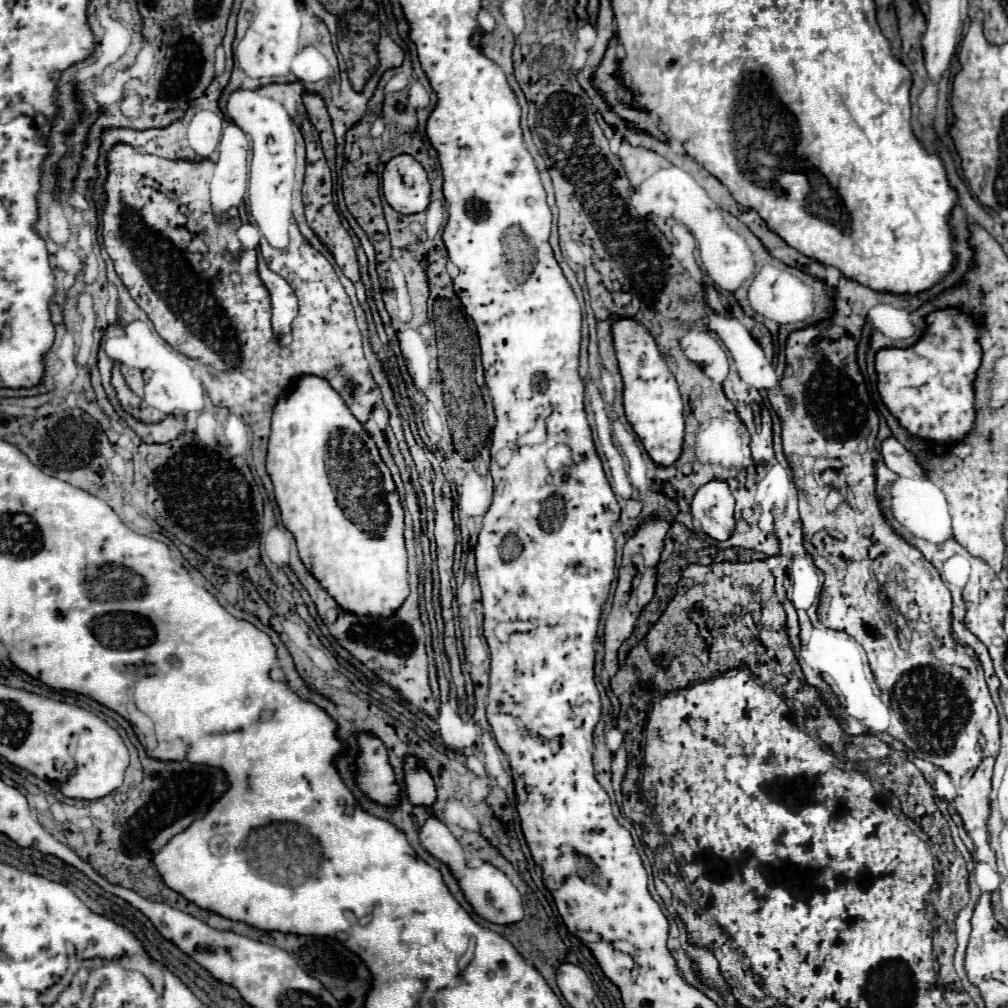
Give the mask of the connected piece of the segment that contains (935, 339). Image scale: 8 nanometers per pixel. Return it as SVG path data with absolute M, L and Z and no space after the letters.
M940 310L928 316L926 334L908 350L886 348L876 354L878 390L888 410L898 422L914 436L936 442L936 450L942 450L948 442L960 442L974 426L974 390L972 380L980 366L982 350L976 342L976 328L970 324L970 316L962 316L958 310Z

